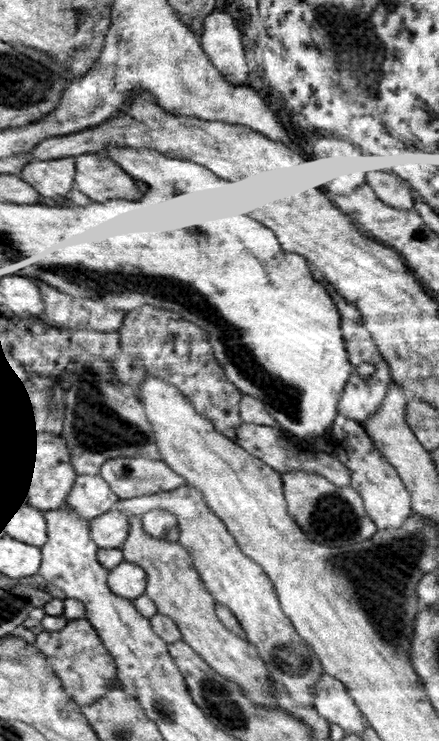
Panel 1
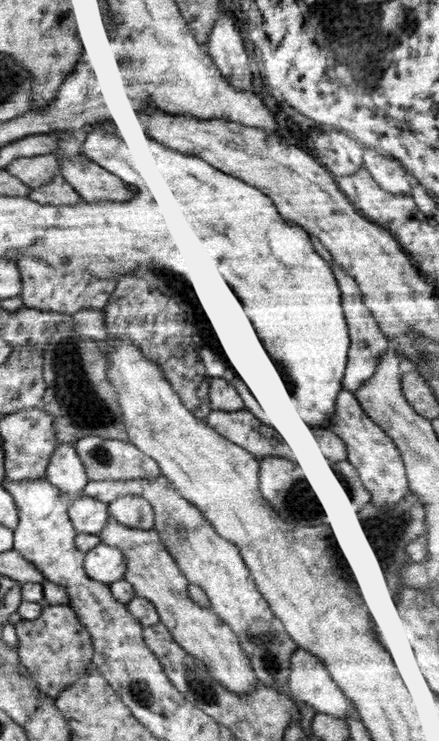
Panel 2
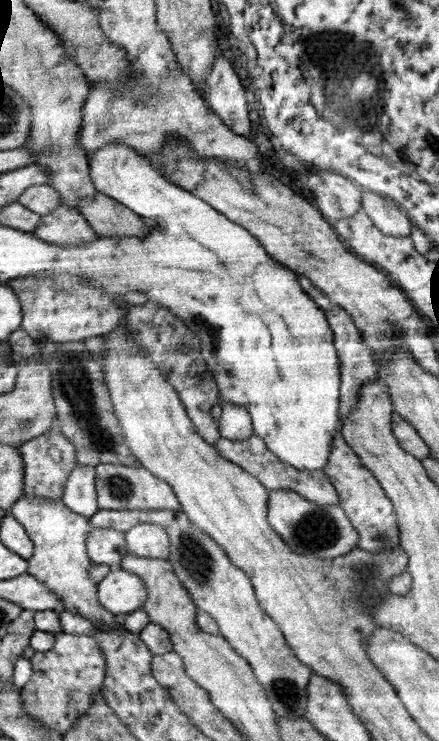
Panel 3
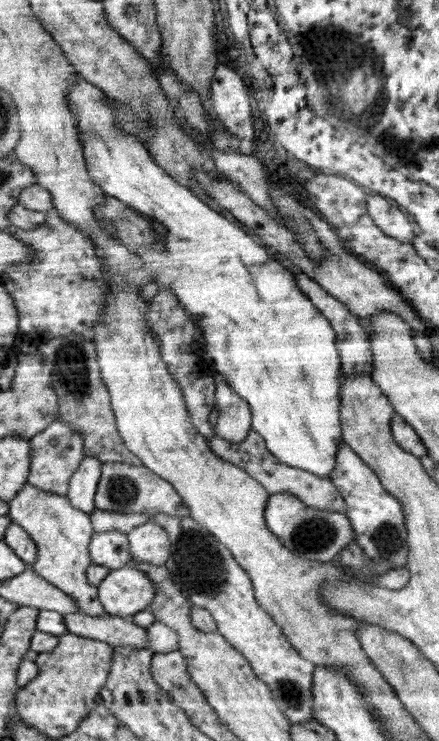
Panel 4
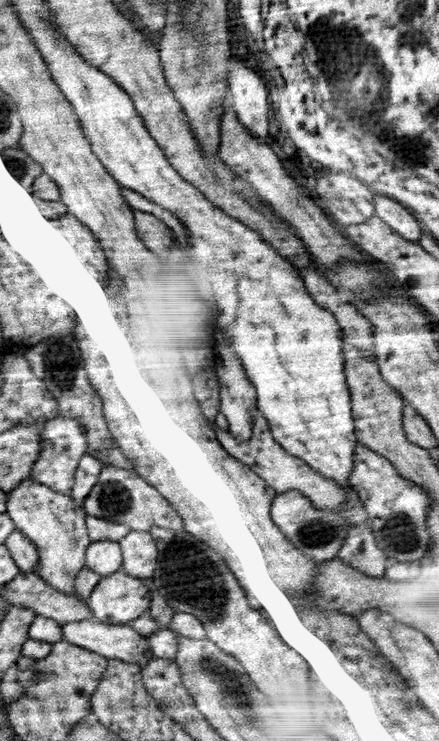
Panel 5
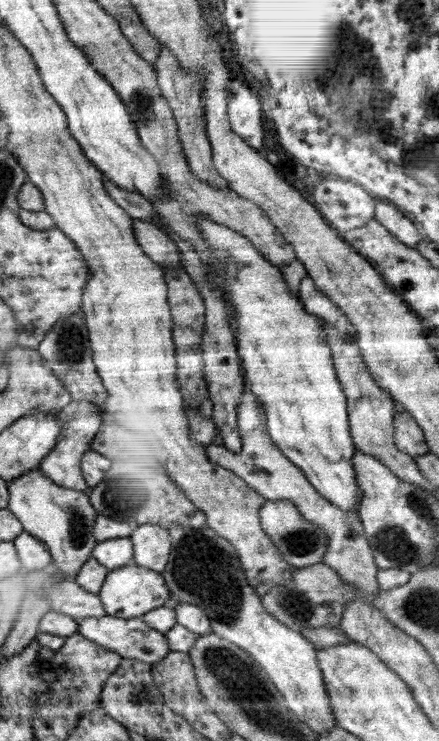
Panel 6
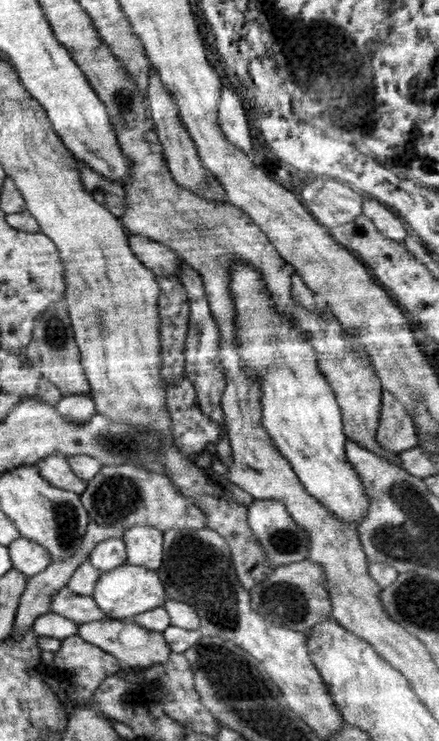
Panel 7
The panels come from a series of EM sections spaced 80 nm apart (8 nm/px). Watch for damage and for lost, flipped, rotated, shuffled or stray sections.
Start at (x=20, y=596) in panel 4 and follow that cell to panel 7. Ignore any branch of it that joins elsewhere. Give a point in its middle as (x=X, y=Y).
(x=80, y=609)

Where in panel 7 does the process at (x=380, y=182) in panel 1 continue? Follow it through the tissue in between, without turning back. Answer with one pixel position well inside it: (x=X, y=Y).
(x=393, y=226)

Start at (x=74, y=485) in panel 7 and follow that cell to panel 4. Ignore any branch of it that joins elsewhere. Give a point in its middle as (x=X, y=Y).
(x=57, y=453)

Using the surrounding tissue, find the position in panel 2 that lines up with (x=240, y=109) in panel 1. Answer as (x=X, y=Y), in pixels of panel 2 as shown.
(x=241, y=109)

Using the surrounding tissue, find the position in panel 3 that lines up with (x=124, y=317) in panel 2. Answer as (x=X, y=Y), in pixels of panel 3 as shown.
(x=131, y=348)

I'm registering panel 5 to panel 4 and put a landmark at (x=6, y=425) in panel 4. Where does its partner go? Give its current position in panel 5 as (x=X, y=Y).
(x=2, y=428)

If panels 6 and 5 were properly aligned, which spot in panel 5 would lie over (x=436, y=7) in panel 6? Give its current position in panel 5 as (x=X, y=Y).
(x=438, y=6)

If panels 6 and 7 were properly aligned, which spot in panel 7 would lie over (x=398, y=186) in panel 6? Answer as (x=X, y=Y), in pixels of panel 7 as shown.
(x=381, y=181)

